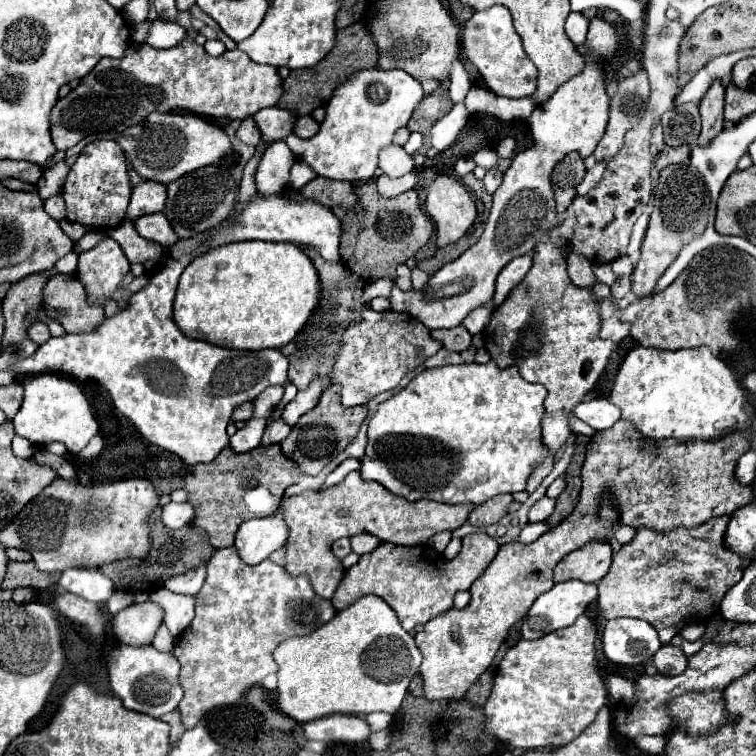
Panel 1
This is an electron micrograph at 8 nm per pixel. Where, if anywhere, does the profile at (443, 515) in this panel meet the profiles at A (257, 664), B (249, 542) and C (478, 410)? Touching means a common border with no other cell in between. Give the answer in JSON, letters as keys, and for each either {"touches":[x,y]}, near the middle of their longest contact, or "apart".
{"A":{"touches":[309,581]},"B":{"touches":[287,525]},"C":{"touches":[411,500]}}

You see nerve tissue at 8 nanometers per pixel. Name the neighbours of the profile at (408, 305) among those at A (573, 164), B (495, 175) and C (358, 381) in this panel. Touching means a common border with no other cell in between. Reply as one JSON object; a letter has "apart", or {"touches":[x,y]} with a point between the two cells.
{"A":{"touches":[551,182]},"B":{"touches":[500,183]},"C":{"touches":[413,317]}}

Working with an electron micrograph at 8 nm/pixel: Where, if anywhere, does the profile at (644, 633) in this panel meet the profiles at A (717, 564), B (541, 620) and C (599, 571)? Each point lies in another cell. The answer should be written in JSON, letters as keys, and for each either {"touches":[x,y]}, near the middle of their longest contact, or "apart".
{"A":{"touches":[641,619]},"B":"apart","C":"apart"}

